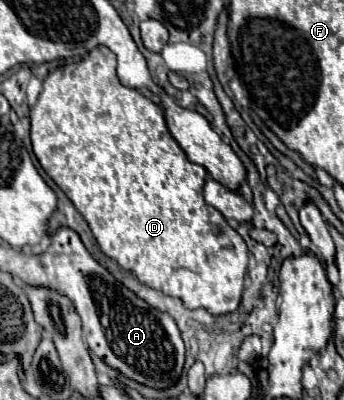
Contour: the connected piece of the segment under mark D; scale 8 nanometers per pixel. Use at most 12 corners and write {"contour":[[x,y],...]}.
{"contour":[[95,47],[33,75],[33,153],[147,287],[235,311],[247,245]]}

